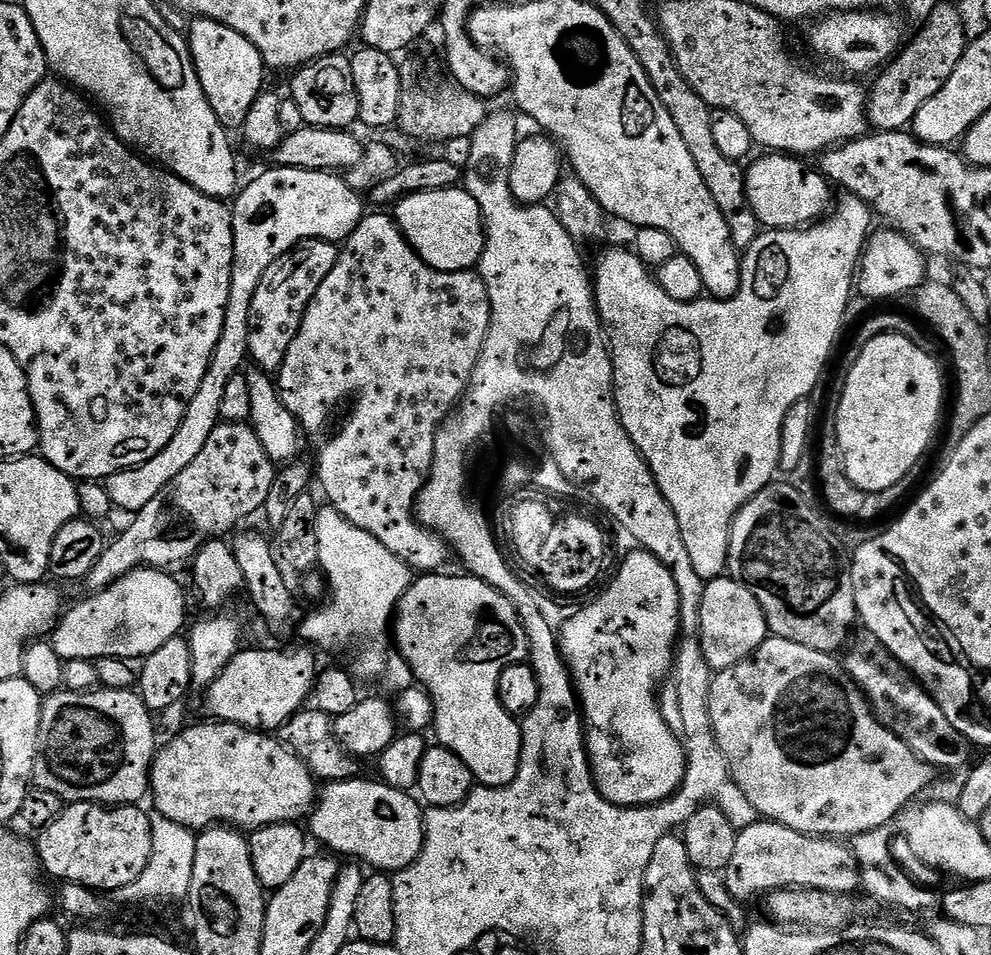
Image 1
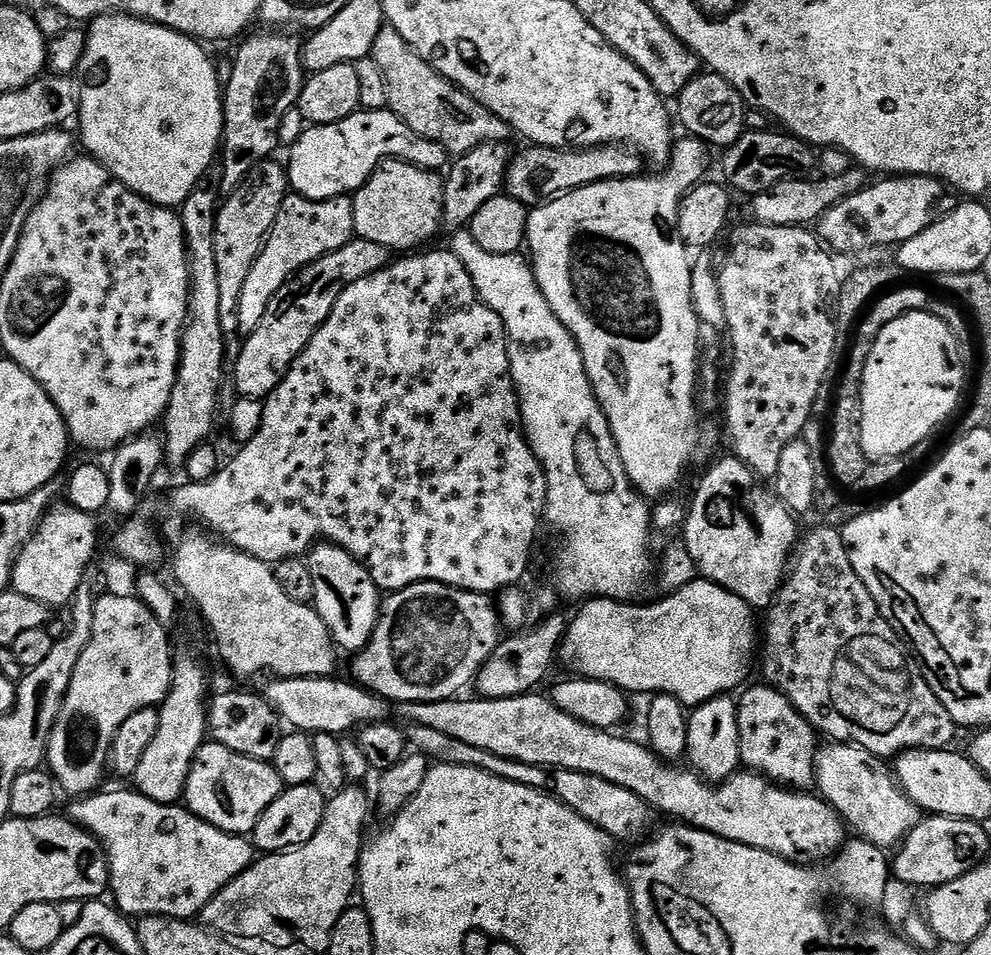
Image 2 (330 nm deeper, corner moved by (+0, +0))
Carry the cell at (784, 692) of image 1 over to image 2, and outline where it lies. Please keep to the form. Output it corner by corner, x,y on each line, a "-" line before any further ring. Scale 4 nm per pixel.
759,683
753,688
745,687
736,700
741,765
785,788
811,789
816,782
818,733
779,690
767,683

